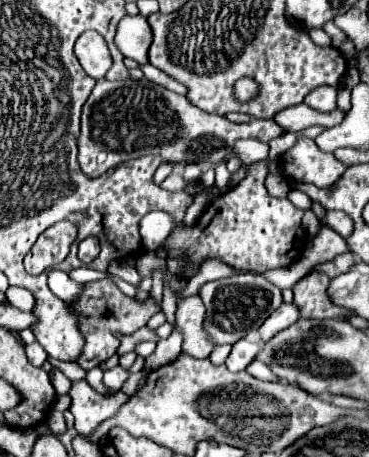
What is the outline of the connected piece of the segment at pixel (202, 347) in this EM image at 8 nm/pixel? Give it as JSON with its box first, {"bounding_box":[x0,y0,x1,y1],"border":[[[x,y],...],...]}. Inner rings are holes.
{"bounding_box":[175,295,213,359],"border":[[[199,295],[181,299],[177,303],[175,327],[183,335],[183,353],[197,359],[207,359],[213,351],[213,345],[207,341],[207,335],[203,333],[203,317],[205,305]]]}

